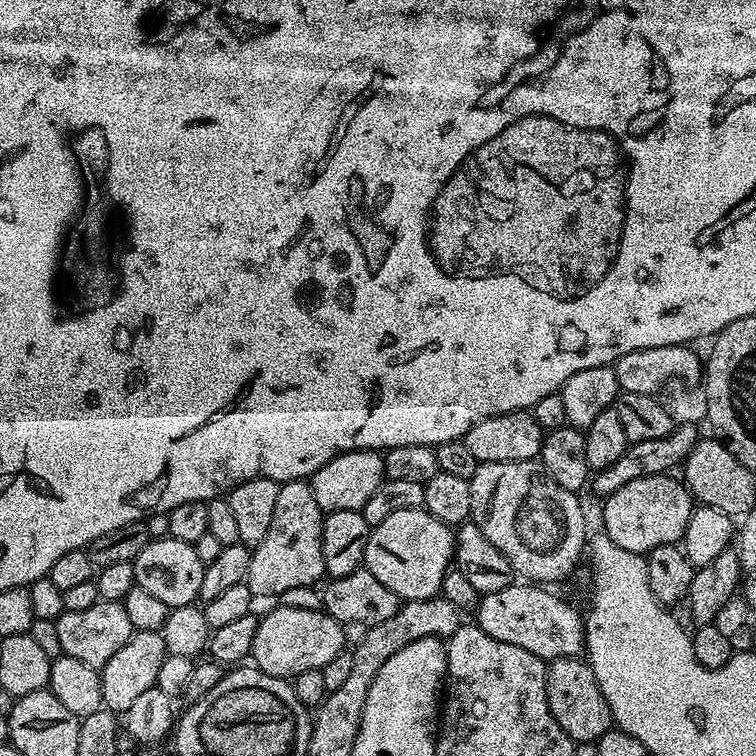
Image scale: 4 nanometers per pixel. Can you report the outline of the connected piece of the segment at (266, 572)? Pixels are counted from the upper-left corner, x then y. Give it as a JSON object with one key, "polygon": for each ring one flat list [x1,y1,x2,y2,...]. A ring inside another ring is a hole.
{"polygon":[[285,480,280,484,270,530,258,547,251,549,246,583,253,597,283,598,286,590,298,590,298,586,310,588,321,583,320,576,325,575,322,558,325,515,314,498,314,490,308,480]]}

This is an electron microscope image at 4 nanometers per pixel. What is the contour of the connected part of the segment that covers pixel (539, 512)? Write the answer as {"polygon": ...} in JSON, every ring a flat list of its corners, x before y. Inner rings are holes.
{"polygon":[[523,460,522,462,486,462,485,464,477,463,476,472,469,480,470,486,470,506,471,523,479,526,482,534,486,534,486,538,490,538,490,542,494,542,494,546,498,546,498,550,502,550,502,554,506,554,506,562,510,562,513,573,517,577,523,578,528,582,535,582,541,586,552,586,555,580,564,580,576,568,576,563,583,557,586,552,586,536,584,540,584,508,580,505,580,496,575,492,566,490,562,486,558,486,558,482,554,482,554,478,550,478,548,473,536,460]]}

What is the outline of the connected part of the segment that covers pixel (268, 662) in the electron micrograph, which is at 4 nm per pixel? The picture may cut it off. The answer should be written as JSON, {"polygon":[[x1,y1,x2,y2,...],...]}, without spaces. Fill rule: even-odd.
{"polygon":[[277,606,273,612,259,617,258,634,254,634,251,663,260,671,279,680,288,680,306,670,320,670,334,658,334,654,345,651,345,625,321,610,298,610]]}

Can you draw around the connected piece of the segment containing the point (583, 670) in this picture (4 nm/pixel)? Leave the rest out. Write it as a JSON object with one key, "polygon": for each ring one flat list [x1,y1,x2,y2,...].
{"polygon":[[563,656,551,661,546,671,546,698,550,702,550,714,554,714,558,726,562,726,572,741,576,744,595,742,602,738,602,734,613,731,610,706,606,698,602,698,598,678,594,678,594,670,587,659]]}

